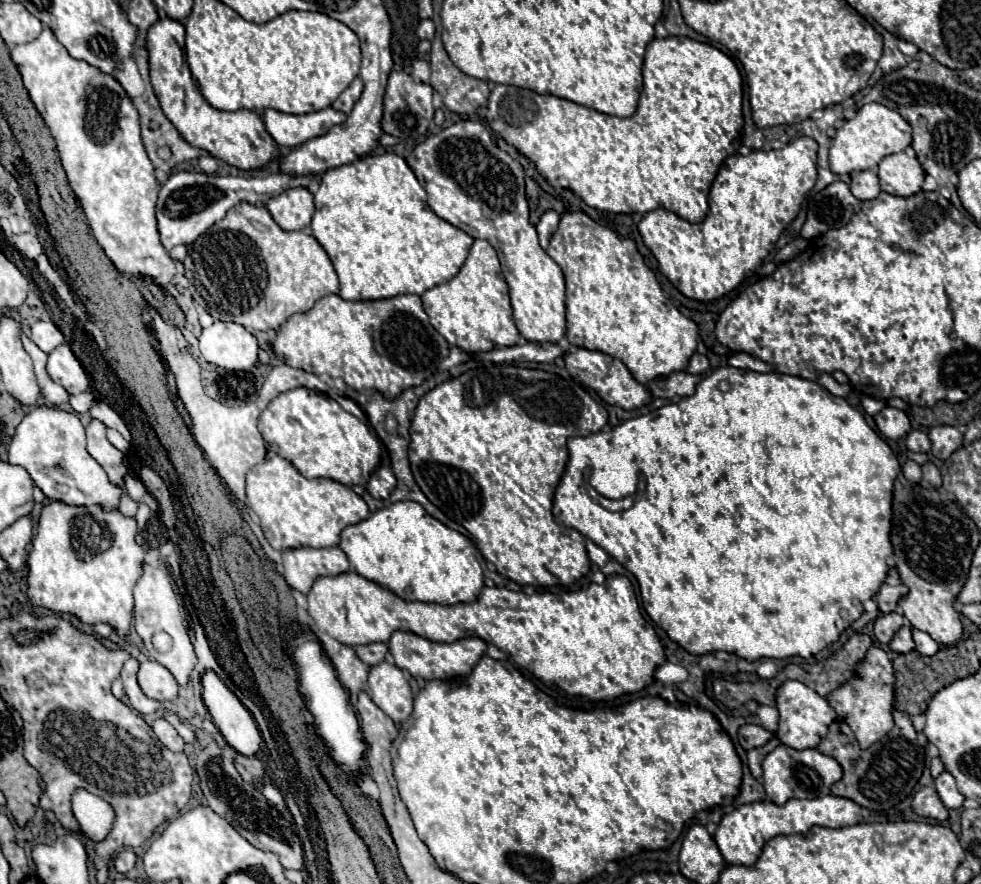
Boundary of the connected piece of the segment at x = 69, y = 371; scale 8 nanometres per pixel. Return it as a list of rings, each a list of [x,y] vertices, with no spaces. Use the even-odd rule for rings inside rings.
[[[68,343],[58,345],[58,347],[48,355],[46,371],[48,371],[48,375],[52,377],[52,381],[60,383],[70,395],[82,393],[82,391],[86,391],[88,385],[90,385],[86,371],[82,369],[80,361],[74,357],[72,349],[68,347]]]

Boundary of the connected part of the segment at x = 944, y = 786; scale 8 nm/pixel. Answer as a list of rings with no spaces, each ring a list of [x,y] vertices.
[[[944,771],[944,773],[934,781],[934,785],[936,785],[936,791],[938,791],[942,803],[946,805],[946,809],[960,809],[960,807],[962,807],[964,797],[962,797],[962,793],[958,791],[956,781],[954,781],[954,777],[952,777],[948,771]]]

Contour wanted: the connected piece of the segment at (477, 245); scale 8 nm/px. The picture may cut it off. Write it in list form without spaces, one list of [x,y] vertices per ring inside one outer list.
[[[476,239],[468,259],[464,261],[464,265],[460,267],[460,271],[442,285],[436,285],[432,289],[428,289],[426,293],[422,293],[422,305],[426,315],[430,317],[430,325],[450,343],[460,347],[466,353],[474,353],[474,351],[488,351],[494,347],[506,347],[506,345],[516,345],[520,339],[520,333],[514,325],[514,317],[512,317],[512,307],[510,307],[510,297],[508,297],[508,285],[504,281],[502,269],[500,269],[500,261],[498,255],[494,251],[494,247],[488,241],[480,241]]]

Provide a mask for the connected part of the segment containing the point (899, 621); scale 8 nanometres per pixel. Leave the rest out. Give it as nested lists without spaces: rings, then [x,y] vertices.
[[[886,613],[886,615],[880,615],[876,621],[874,621],[874,635],[880,643],[888,643],[892,639],[892,635],[904,625],[904,617],[898,615],[898,613]]]

